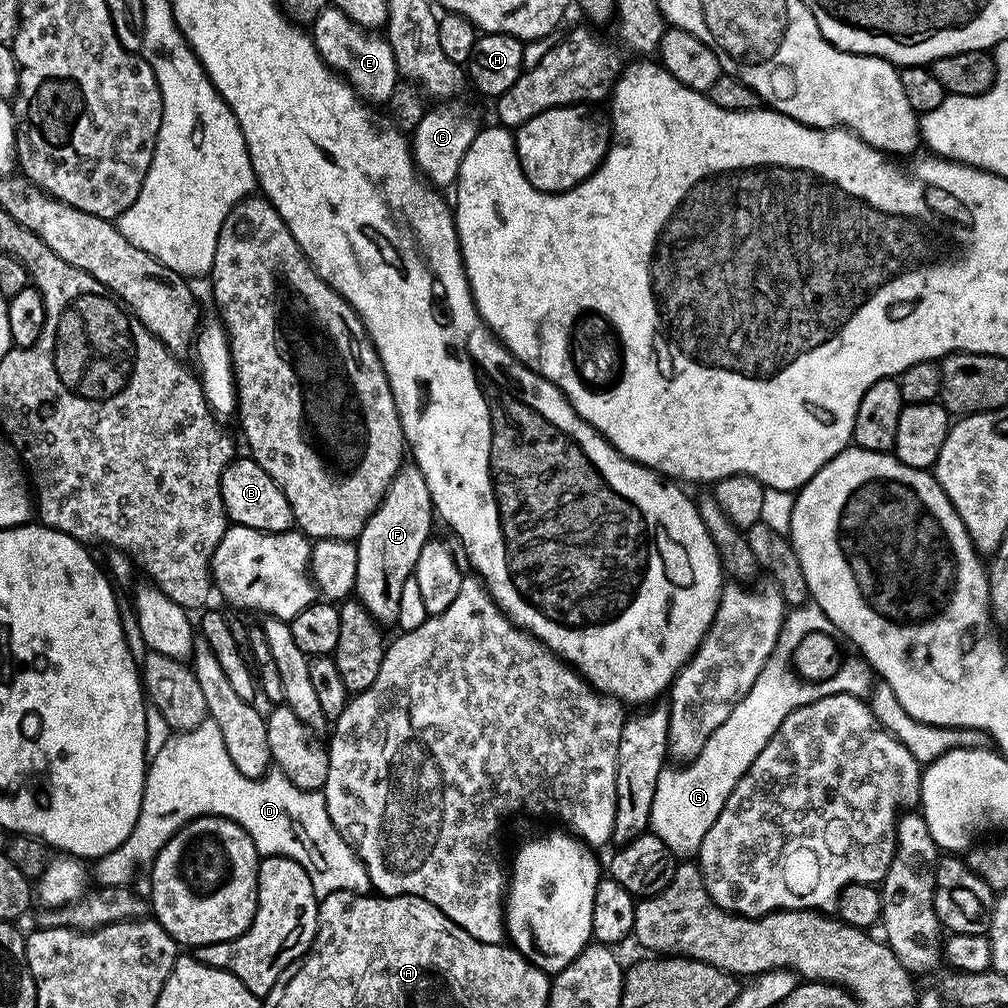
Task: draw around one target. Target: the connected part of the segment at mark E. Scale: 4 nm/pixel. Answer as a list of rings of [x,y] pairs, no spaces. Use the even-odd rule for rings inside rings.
[[[329,6],[323,8],[311,21],[310,35],[326,66],[334,72],[339,72],[363,100],[373,106],[387,105],[394,86],[402,77],[394,62],[394,50],[390,50],[390,42],[379,31],[363,28],[361,24],[354,23],[340,8]]]

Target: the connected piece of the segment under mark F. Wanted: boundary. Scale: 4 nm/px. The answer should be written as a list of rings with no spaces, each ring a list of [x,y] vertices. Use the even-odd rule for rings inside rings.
[[[415,462],[401,464],[398,474],[390,482],[382,502],[374,510],[354,543],[358,554],[358,574],[354,589],[355,599],[382,626],[396,624],[402,585],[416,571],[418,554],[433,535],[434,509],[430,486],[422,478],[422,470]]]

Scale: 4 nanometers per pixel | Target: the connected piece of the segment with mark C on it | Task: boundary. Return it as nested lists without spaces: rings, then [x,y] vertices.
[[[444,102],[439,106],[429,107],[422,122],[418,122],[418,126],[410,134],[412,161],[416,164],[417,172],[440,190],[451,189],[455,185],[462,170],[462,158],[466,158],[466,150],[470,150],[482,127],[479,114],[470,105],[456,103],[460,102]]]

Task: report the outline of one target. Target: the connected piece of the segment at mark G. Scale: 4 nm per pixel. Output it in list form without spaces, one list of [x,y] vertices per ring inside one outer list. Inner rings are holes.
[[[815,602],[795,605],[794,610],[785,615],[776,649],[770,654],[766,666],[762,666],[762,674],[758,674],[750,694],[746,694],[746,698],[734,706],[730,718],[726,718],[726,722],[722,722],[722,726],[718,726],[718,730],[706,738],[706,746],[702,746],[691,762],[683,766],[666,766],[662,770],[654,790],[654,806],[650,810],[650,831],[662,838],[662,842],[666,842],[677,858],[692,858],[699,853],[702,838],[706,838],[710,826],[714,826],[718,814],[722,814],[726,798],[730,798],[734,786],[746,774],[754,758],[762,754],[778,726],[782,726],[784,719],[795,708],[834,694],[864,698],[871,693],[874,673],[863,658],[845,659],[839,670],[825,680],[809,682],[796,675],[792,667],[792,655],[798,642],[802,642],[802,638],[811,632],[832,631],[832,624]]]

